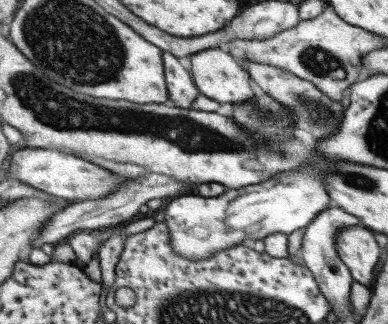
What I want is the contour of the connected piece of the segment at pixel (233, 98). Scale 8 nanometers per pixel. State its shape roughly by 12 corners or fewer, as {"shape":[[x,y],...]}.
{"shape":[[225,47],[190,57],[201,94],[217,102],[255,98],[251,74]]}

